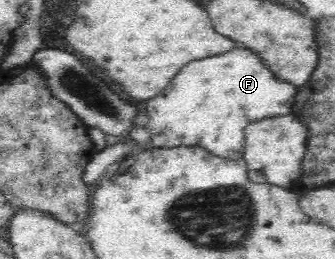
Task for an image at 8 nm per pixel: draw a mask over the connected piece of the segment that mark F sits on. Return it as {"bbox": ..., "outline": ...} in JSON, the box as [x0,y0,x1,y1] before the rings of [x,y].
{"bbox":[145,46,296,159],"outline":[[[239,46],[207,59],[197,59],[193,63],[187,63],[179,69],[179,73],[169,81],[169,85],[153,97],[149,103],[145,103],[145,111],[149,123],[145,125],[151,147],[179,147],[179,145],[197,145],[210,154],[219,155],[223,159],[241,159],[243,157],[243,129],[261,119],[273,118],[291,113],[294,103],[296,87],[290,83],[279,81],[263,62],[250,50]]]}

